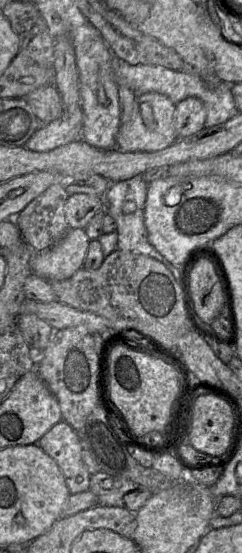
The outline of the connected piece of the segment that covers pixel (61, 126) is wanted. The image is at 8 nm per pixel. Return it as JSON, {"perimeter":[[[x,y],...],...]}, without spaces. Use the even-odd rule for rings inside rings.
{"perimeter":[[[64,109],[62,117],[49,124],[42,125],[27,141],[25,147],[34,152],[48,152],[60,146],[79,140],[81,138],[81,133],[82,128],[78,125],[71,125],[69,119],[65,117]]]}

